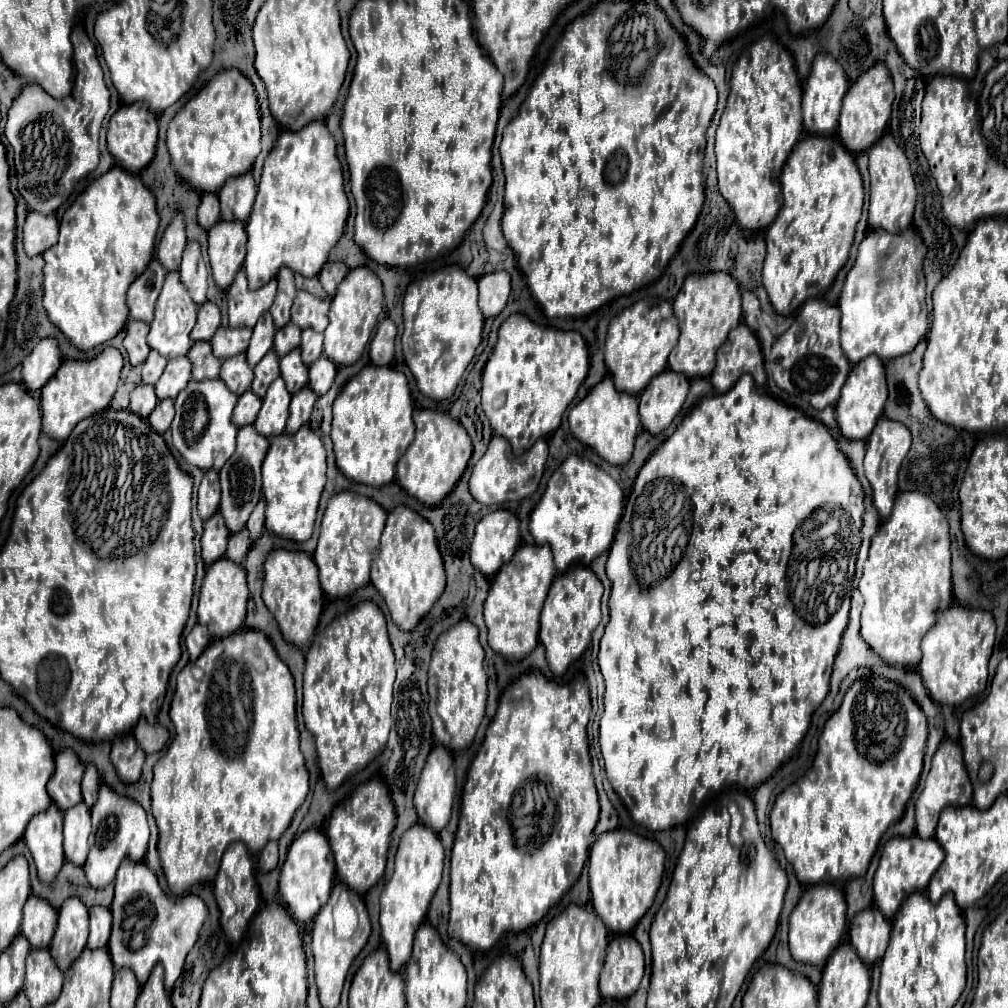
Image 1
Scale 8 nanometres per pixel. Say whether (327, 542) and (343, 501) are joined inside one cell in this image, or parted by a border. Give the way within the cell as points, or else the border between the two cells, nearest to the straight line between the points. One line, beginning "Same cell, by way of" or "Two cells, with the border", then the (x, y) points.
Same cell, by way of (335, 517)

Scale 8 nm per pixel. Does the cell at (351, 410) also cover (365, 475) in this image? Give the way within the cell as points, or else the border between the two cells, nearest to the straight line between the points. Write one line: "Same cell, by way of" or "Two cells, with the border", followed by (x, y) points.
Same cell, by way of (364, 456)

